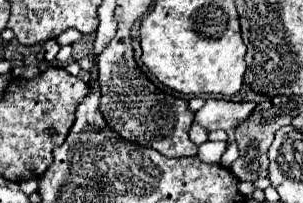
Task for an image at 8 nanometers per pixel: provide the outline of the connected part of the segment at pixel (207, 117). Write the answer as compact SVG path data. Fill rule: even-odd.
M207 99L205 105L195 113L195 121L207 131L229 131L243 123L255 109L255 101L227 101L227 99Z

